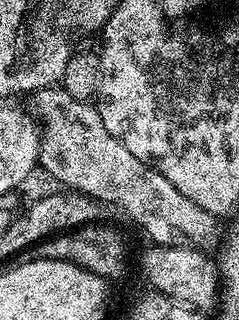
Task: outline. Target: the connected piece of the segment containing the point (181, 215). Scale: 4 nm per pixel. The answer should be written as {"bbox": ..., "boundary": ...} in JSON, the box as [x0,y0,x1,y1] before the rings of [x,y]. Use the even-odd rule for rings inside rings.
{"bbox":[31,85,222,249],"boundary":[[[53,85],[31,92],[31,114],[40,129],[39,166],[61,186],[81,191],[100,202],[122,209],[142,226],[149,242],[159,247],[210,249],[222,239],[219,220],[194,205],[162,173],[139,161],[103,124],[93,104],[74,101],[63,86]]]}

